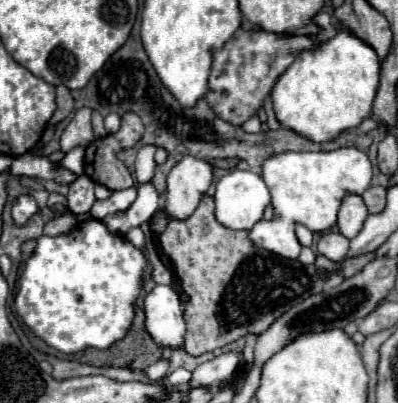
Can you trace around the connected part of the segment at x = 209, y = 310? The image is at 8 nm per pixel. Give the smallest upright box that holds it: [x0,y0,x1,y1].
[161,196,325,356]

